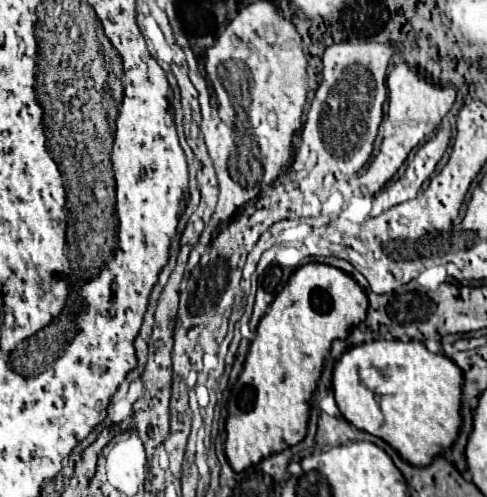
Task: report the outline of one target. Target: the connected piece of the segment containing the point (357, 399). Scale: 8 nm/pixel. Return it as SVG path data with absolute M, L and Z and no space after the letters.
M375 340L351 346L343 352L333 370L333 394L343 418L355 428L385 440L413 466L427 466L437 454L455 442L461 426L461 384L463 372L449 358L429 352L419 342L401 340Z

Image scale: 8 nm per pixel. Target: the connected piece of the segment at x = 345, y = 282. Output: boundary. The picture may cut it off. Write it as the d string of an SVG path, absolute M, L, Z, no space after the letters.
M309 262L291 274L287 286L261 318L243 372L237 378L237 396L227 402L225 454L235 472L305 438L309 400L317 388L331 342L345 338L353 326L363 322L367 306L365 292L339 268Z

